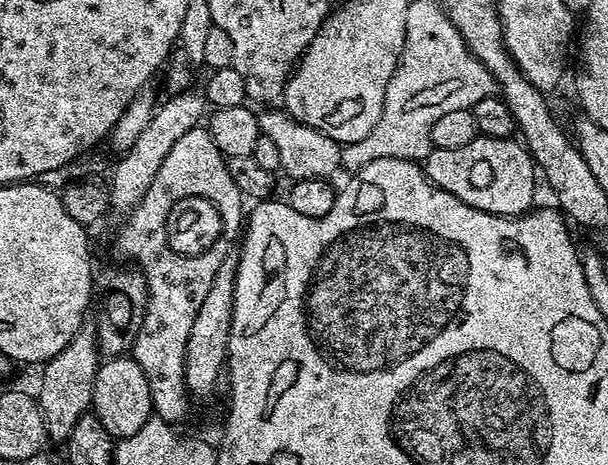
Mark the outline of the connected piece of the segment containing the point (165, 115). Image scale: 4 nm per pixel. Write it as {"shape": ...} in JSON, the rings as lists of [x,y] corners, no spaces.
{"shape":[[[190,88],[181,94],[166,97],[164,99],[166,102],[162,106],[160,103],[154,109],[151,120],[147,124],[147,128],[143,128],[139,140],[135,140],[135,144],[131,144],[131,148],[118,157],[121,159],[115,162],[111,170],[113,186],[108,187],[109,204],[114,211],[128,212],[137,205],[143,192],[147,192],[147,188],[151,186],[151,180],[155,180],[155,172],[159,172],[159,164],[163,164],[167,152],[171,152],[175,140],[179,140],[179,136],[183,136],[183,132],[191,132],[191,128],[198,126],[206,117],[207,103],[204,93],[197,91],[196,94],[195,91],[196,89]]]}

